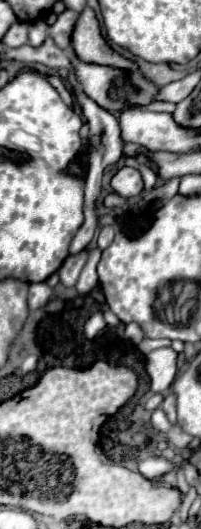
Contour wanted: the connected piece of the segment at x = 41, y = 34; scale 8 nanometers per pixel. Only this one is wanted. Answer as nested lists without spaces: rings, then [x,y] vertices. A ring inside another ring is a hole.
[[[34,21],[28,25],[29,44],[33,47],[42,45],[47,37],[48,25],[44,21]]]

